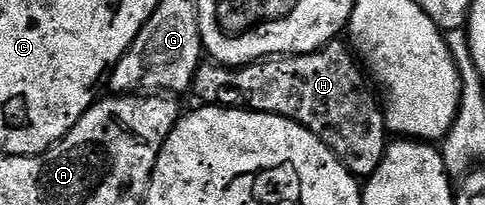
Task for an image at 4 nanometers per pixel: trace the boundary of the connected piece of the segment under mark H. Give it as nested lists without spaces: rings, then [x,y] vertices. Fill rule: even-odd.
[[[330,43],[313,53],[278,55],[240,67],[202,63],[197,66],[191,89],[192,92],[197,92],[197,97],[201,100],[198,102],[205,105],[244,106],[254,113],[271,112],[279,117],[286,117],[288,121],[298,121],[305,129],[311,130],[320,141],[327,143],[329,148],[344,161],[354,177],[368,179],[373,176],[379,163],[383,163],[383,155],[387,148],[385,110],[374,82],[367,76],[366,70],[352,48],[348,44],[337,44]]]

